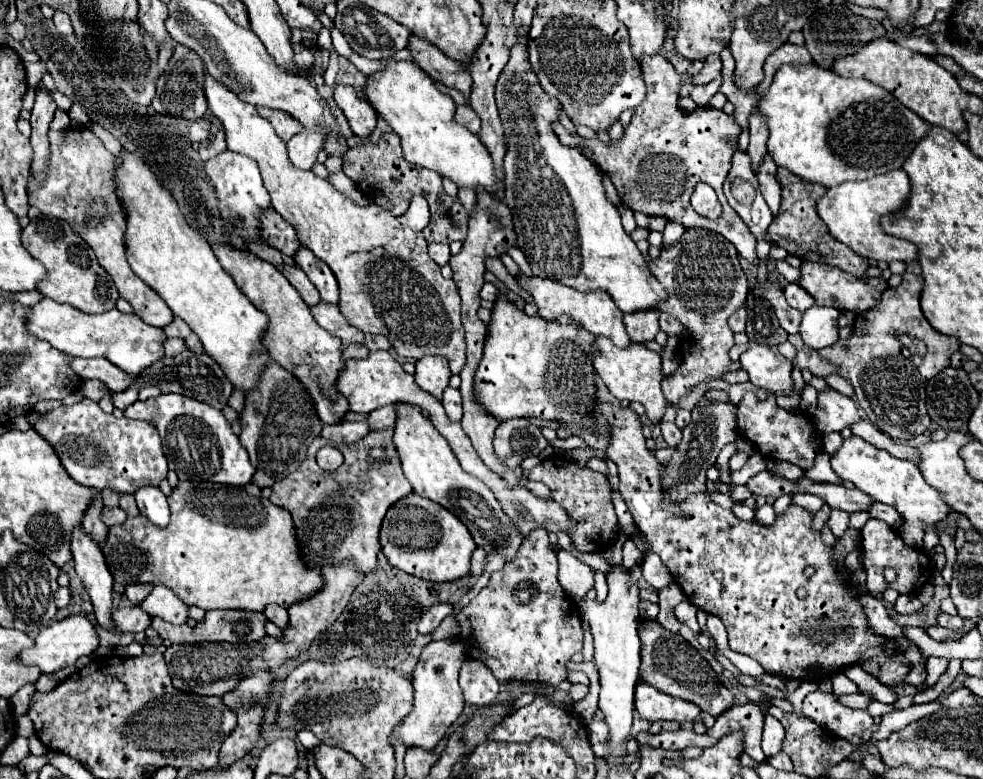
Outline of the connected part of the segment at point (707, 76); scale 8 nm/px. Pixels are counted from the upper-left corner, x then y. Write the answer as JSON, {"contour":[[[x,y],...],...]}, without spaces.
{"contour":[[[716,54],[716,56],[710,56],[710,58],[706,58],[704,68],[702,68],[698,74],[692,76],[692,82],[694,82],[694,84],[708,84],[708,82],[712,82],[714,78],[720,76],[720,70],[722,70],[722,60],[720,60],[720,56],[718,56],[718,54]]]}

